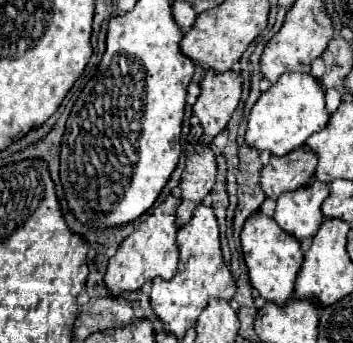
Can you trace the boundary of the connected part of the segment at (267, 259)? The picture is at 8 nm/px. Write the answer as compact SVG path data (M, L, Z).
M260 210L254 212L240 234L242 240L242 252L244 252L244 260L248 266L248 274L250 274L250 282L252 286L260 292L260 296L268 302L276 302L276 304L286 304L292 294L294 294L294 284L296 284L296 276L300 272L300 264L302 264L302 246L300 240L296 240L294 236L290 236L288 232L284 232L274 218L262 214Z

